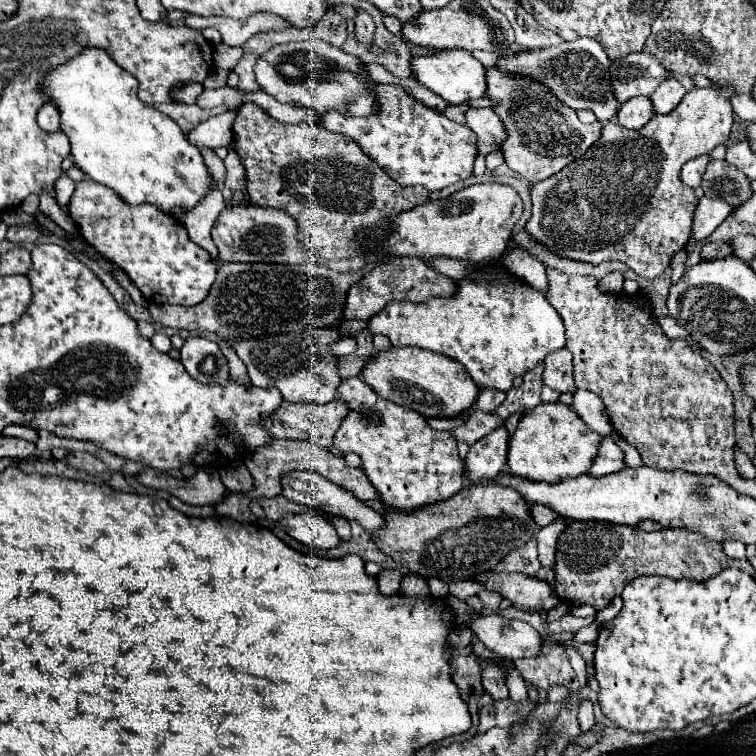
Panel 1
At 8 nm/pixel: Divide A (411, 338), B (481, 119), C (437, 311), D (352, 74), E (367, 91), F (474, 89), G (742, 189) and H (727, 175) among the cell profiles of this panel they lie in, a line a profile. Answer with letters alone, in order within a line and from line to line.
A C
B
D E
F
G H

